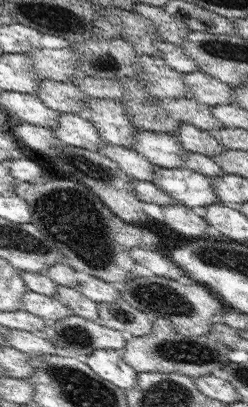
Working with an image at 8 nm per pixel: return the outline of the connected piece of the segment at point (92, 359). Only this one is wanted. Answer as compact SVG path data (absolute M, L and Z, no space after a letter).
M94 349L84 363L99 377L127 391L137 383L137 372L113 349Z

